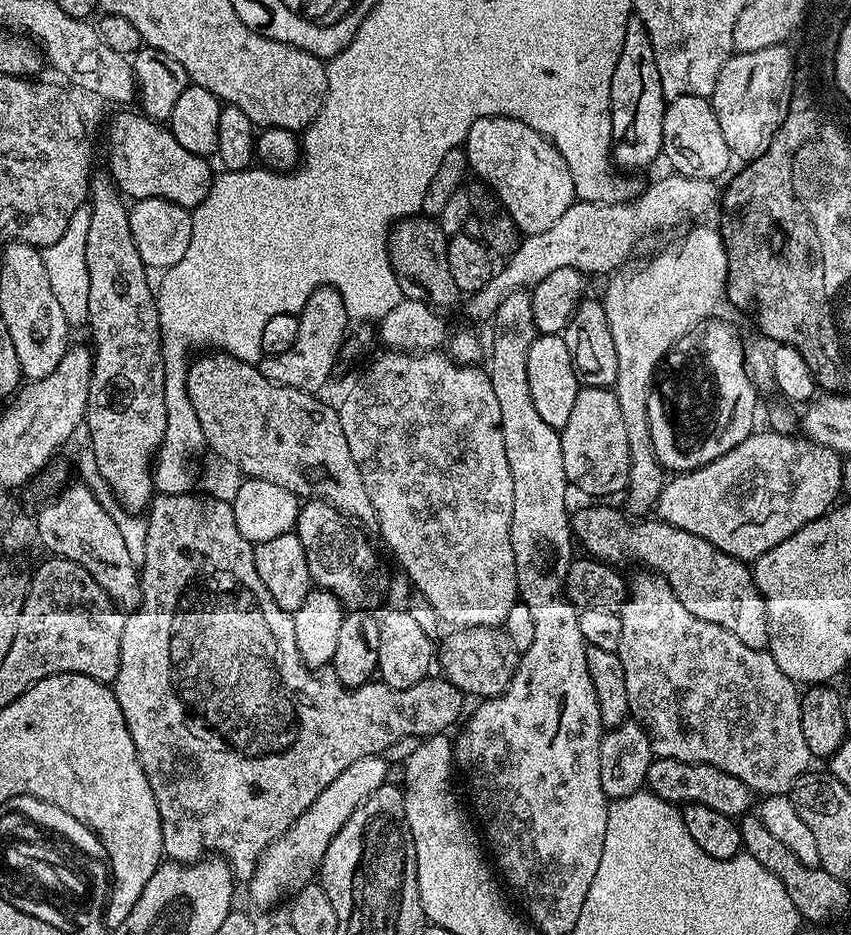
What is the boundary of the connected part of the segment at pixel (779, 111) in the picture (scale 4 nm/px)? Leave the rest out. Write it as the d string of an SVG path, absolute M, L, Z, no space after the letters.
M766 46L766 50L735 53L722 66L710 99L714 114L718 114L718 126L726 137L726 146L730 146L737 161L758 158L766 152L766 146L770 146L779 126L776 120L784 115L788 79L788 53L771 46Z

